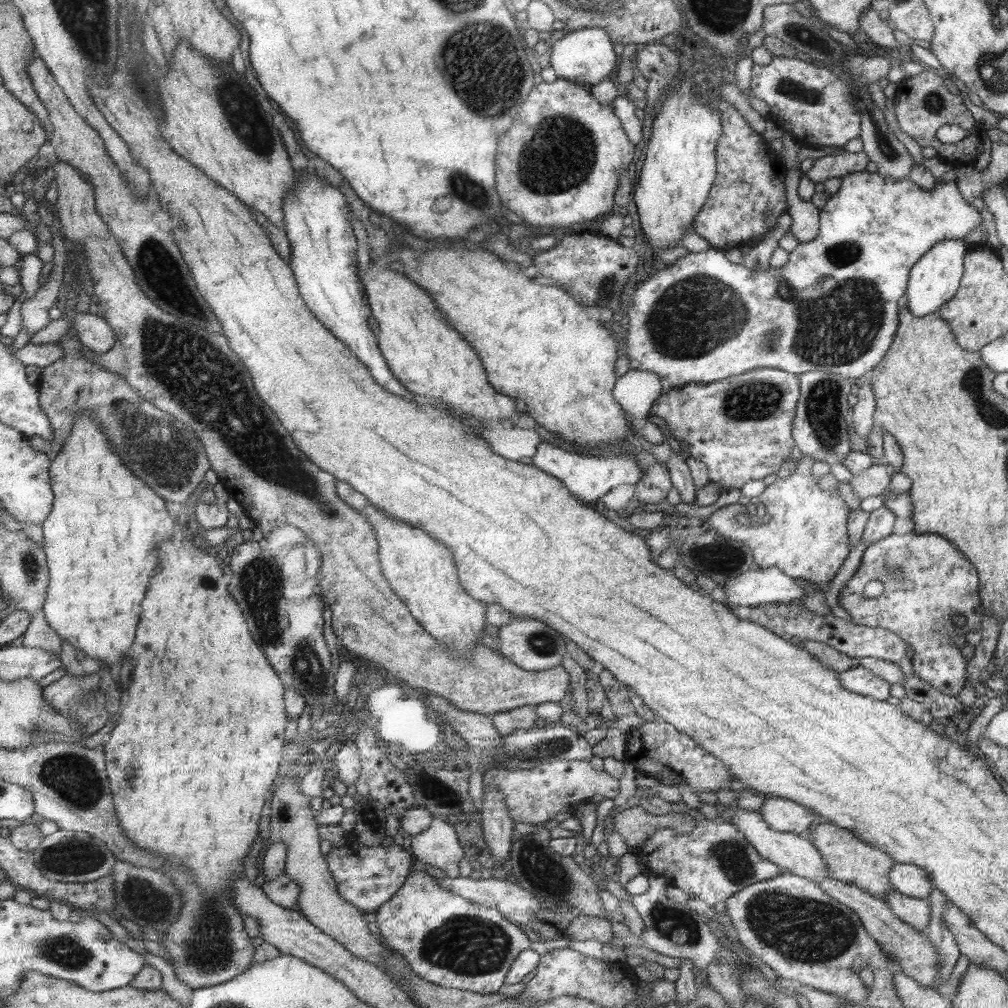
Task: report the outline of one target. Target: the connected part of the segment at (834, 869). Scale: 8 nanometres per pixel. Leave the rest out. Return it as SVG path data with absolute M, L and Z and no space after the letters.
M821 823L813 826L810 831L810 842L820 851L821 857L828 864L828 873L831 878L860 887L861 890L878 899L883 898L892 890L888 874L892 870L895 860L885 854L884 851L869 846L868 843L861 841L853 833L835 824Z

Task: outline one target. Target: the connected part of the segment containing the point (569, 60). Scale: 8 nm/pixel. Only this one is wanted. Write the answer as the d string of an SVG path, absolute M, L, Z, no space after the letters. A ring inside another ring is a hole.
M583 28L569 31L553 43L550 52L545 55L545 65L553 68L556 78L567 82L582 84L600 84L615 66L615 53L611 48L611 39L601 28Z

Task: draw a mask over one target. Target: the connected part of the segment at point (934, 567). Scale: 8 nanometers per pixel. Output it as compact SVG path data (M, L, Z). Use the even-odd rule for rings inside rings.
M914 532L903 535L891 533L889 536L866 547L862 554L858 569L851 575L847 583L838 591L838 604L850 616L851 622L859 626L876 626L886 628L897 635L906 645L914 650L911 658L913 674L929 683L929 686L953 697L959 697L957 692L966 686L965 660L955 648L953 634L966 637L975 635L980 630L982 621L982 606L979 595L979 575L972 563L948 541L936 534L918 534ZM869 580L878 580L883 586L883 592L878 597L867 598L863 595L863 586ZM961 614L964 618L962 626L951 624L952 616Z

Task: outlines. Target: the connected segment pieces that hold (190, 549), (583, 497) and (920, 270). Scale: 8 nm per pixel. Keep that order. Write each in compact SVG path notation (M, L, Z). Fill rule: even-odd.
M163 539L157 544L157 572L149 580L149 594L145 594L145 602L141 602L141 626L137 626L137 646L133 646L133 684L129 694L129 704L121 712L121 722L116 723L117 728L111 732L108 743L102 748L108 766L108 775L112 782L113 798L116 802L115 810L119 814L119 824L125 829L133 845L137 845L156 857L159 857L167 866L161 870L173 882L174 887L182 896L182 905L176 922L174 922L165 934L165 941L161 946L165 949L169 963L174 968L175 976L184 982L189 988L203 988L220 985L232 980L237 974L247 970L252 963L254 947L251 938L244 933L244 925L241 914L234 909L228 894L228 882L233 873L243 872L241 859L248 852L249 844L253 842L257 834L257 820L263 808L263 802L270 794L269 786L273 778L277 776L277 766L281 760L281 748L283 748L283 728L285 728L285 712L283 710L283 686L273 672L273 668L267 664L265 656L261 654L261 648L251 640L251 634L247 632L245 618L239 610L239 606L233 602L233 598L227 592L229 578L223 576L223 566L215 556L209 556L205 550L195 548L191 539Z
M540 442L537 445L535 454L527 461L529 464L537 467L538 470L544 471L552 478L559 479L570 491L574 497L580 498L581 501L593 502L601 498L606 492L609 492L614 486L622 484L634 485L639 476L641 469L636 465L636 460L632 454L622 452L623 456L617 458L593 458L593 456L579 456L579 454L567 454L559 448L553 448L549 444Z
M964 240L937 242L912 267L908 275L908 289L905 290L904 300L906 309L911 314L921 318L936 313L956 294L964 273L965 254L969 252L968 248L971 246L973 244L967 244Z

